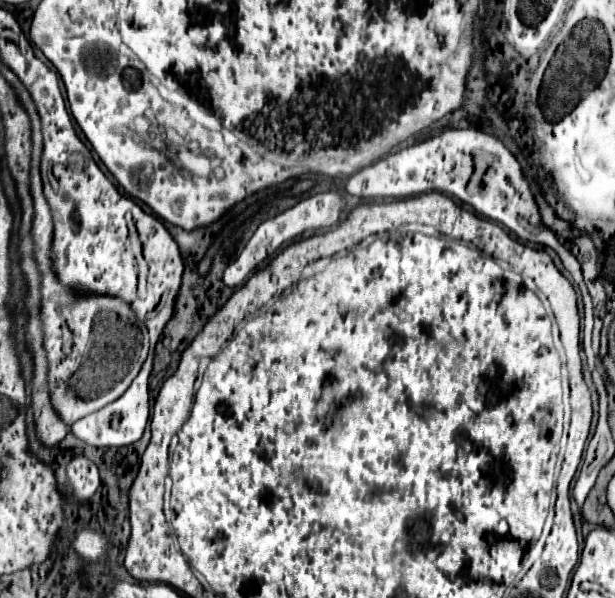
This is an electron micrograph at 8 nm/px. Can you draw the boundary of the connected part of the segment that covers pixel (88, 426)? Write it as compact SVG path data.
M152 355L148 357L148 361L144 363L142 371L138 373L138 379L134 379L134 383L128 387L128 391L116 399L114 403L98 409L96 413L90 413L82 419L78 419L72 427L72 433L94 445L94 447L124 447L124 445L130 445L134 441L138 441L144 433L144 427L146 427L146 421L148 421L148 413L150 413L150 393L148 393L148 377L152 373Z

